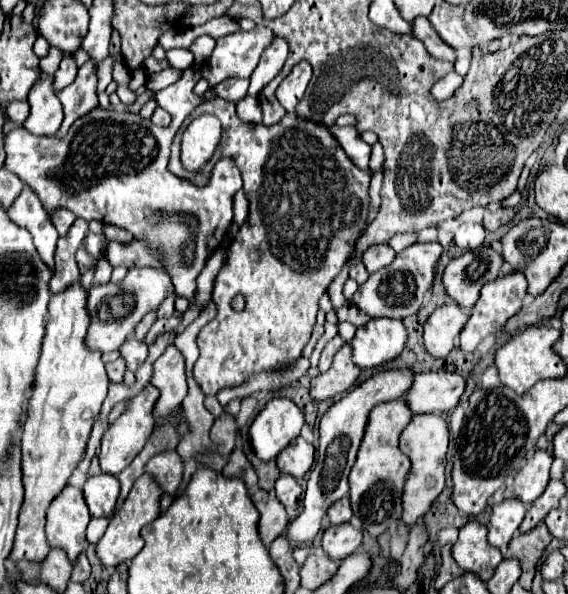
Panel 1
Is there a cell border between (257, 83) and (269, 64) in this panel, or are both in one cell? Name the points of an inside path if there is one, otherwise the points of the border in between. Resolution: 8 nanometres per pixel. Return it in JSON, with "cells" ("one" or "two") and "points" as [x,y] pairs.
{"cells":"one","points":[[262,74]]}

